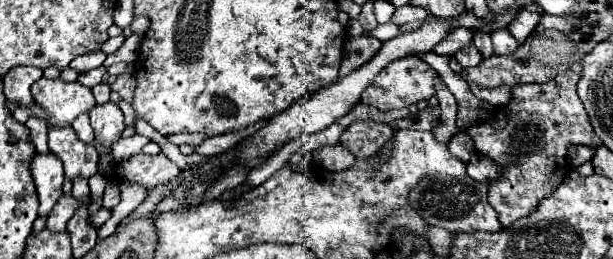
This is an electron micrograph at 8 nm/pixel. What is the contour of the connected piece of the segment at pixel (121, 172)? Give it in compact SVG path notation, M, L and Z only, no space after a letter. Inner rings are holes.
M141 152L115 165L115 177L119 181L139 183L141 187L149 187L149 189L177 177L179 171L181 169L162 152L153 156Z

